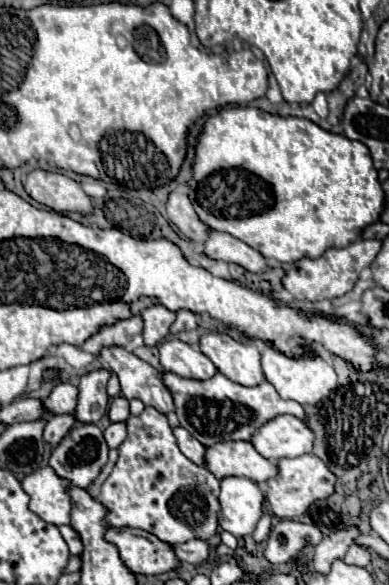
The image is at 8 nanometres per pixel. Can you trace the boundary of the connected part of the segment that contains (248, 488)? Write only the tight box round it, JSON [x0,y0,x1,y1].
[218,477,266,537]

